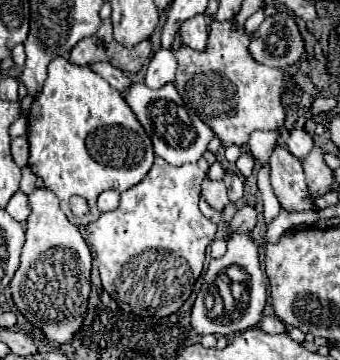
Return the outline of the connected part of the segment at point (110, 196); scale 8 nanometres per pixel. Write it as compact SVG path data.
M103 191L97 199L97 207L101 213L107 213L107 211L115 211L119 205L119 193L117 191Z

